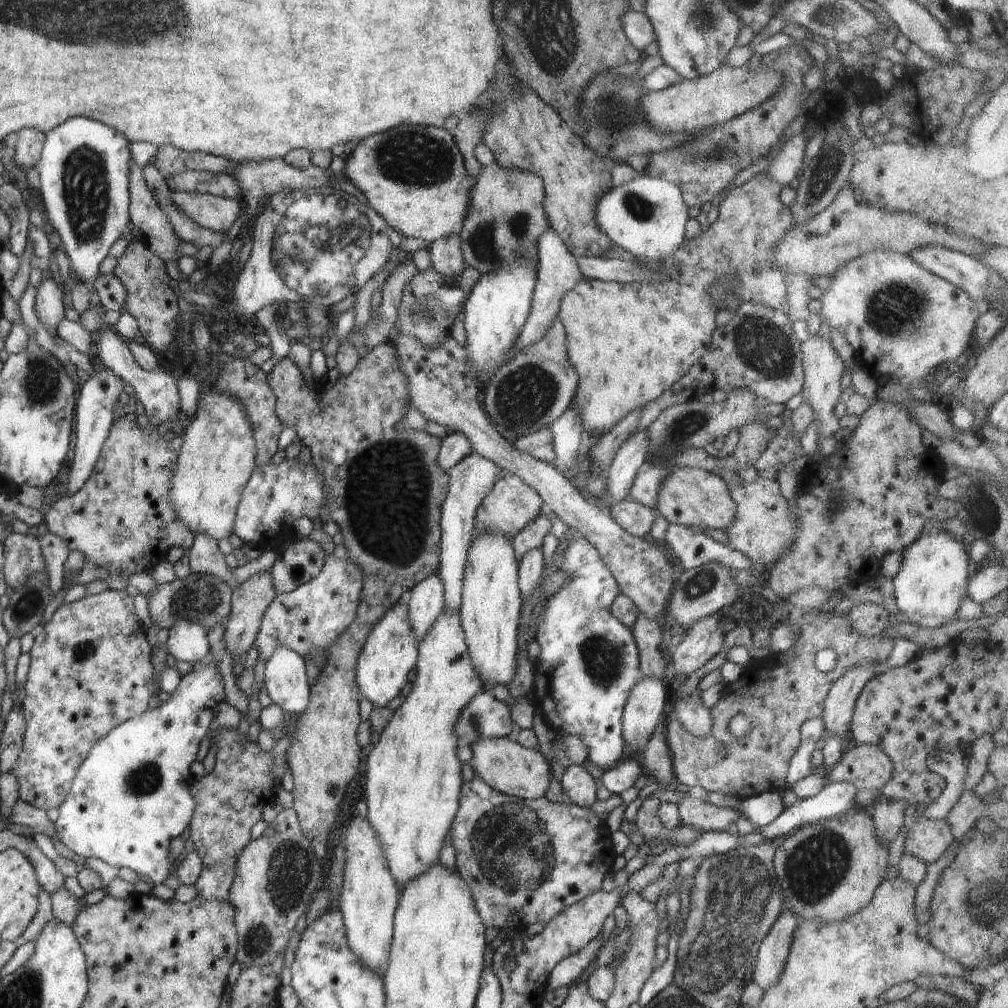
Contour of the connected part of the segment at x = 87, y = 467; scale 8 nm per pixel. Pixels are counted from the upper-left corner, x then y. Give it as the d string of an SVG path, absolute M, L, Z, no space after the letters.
M93 356L94 373L90 379L80 386L80 397L78 407L78 419L76 420L76 441L73 444L73 455L70 457L70 465L67 470L66 495L74 495L87 483L92 475L95 465L102 455L103 446L106 444L111 428L114 426L113 409L119 401L120 392L124 389L123 378L112 372L110 368L98 361Z

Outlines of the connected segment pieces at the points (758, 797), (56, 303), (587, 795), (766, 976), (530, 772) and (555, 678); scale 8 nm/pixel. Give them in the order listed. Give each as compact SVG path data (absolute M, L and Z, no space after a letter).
M764 791L742 799L742 802L738 802L741 814L748 818L757 830L760 830L778 818L785 809L779 792Z
M45 275L42 285L36 289L35 305L36 316L46 328L56 328L64 317L64 300L54 277Z
M583 765L566 768L559 782L572 804L591 808L596 803L596 780L588 774Z
M783 909L778 916L778 920L772 925L768 934L762 940L755 962L753 982L760 988L766 990L778 984L788 954L796 928L798 928L800 918L792 914L792 910Z
M508 737L482 740L473 745L470 764L478 775L490 788L508 796L516 796L520 799L542 798L548 790L552 779L552 766L546 756L535 750L526 749L518 742Z
M576 534L565 546L561 554L560 570L566 574L567 580L547 600L535 632L534 640L540 645L540 658L534 664L534 694L531 704L554 732L579 736L588 750L586 760L606 771L618 765L627 754L621 734L621 719L629 693L642 678L639 653L633 630L611 614L612 604L620 594L616 580L596 548L581 534Z

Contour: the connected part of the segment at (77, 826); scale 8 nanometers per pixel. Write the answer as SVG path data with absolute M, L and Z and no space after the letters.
M209 655L194 665L191 673L181 676L178 688L166 702L154 710L147 709L132 716L96 742L79 768L70 794L59 807L60 816L53 823L57 838L74 854L85 859L100 859L112 867L129 868L150 877L156 886L163 883L176 864L168 858L170 842L189 827L194 813L191 786L196 779L190 774L190 768L196 761L202 739L210 734L215 707L224 700L221 674L215 658Z

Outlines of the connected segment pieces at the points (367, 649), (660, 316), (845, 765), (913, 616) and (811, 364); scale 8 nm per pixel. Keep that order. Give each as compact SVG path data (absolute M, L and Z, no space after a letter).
M400 600L374 626L364 644L355 669L355 682L361 693L372 702L373 707L386 707L400 695L408 682L408 673L415 668L419 658L419 641L412 633L407 616L407 604Z
M764 174L756 175L742 186L734 186L720 202L718 219L700 237L685 239L676 253L660 261L637 261L649 271L669 274L669 278L658 285L584 278L572 291L564 294L558 318L565 329L569 362L579 379L573 404L585 432L591 438L596 440L632 412L659 398L707 353L712 332L716 328L715 313L723 307L714 303L709 296L709 289L715 281L732 277L729 287L735 290L740 303L759 303L774 309L781 309L787 304L785 276L773 260L775 245L794 224L793 213L781 204L779 198L782 188Z
M857 744L837 762L830 764L826 784L846 781L860 790L880 791L892 778L892 759L874 744Z
M941 529L912 542L902 552L899 572L891 580L899 611L920 627L939 627L958 618L960 602L967 596L968 559L967 543Z
M820 334L810 336L806 342L801 344L803 357L804 387L802 388L802 399L813 411L816 422L820 425L820 436L829 437L842 429L839 418L834 415L834 407L838 404L838 398L843 388L844 374L846 368L842 359L834 350L831 340L825 340Z

